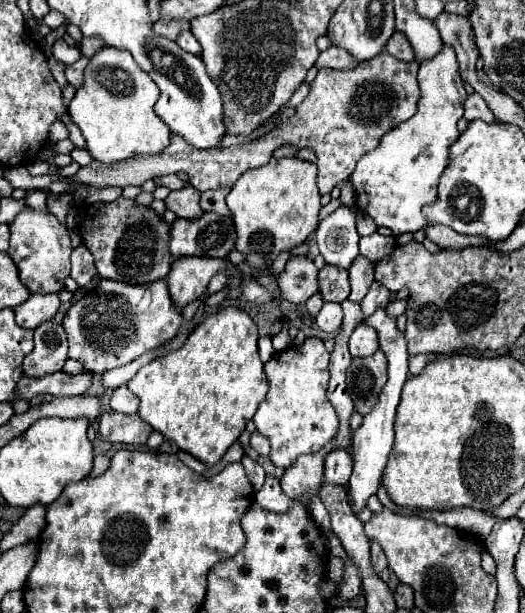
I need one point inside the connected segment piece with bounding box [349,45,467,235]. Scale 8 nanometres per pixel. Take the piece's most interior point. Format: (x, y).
(393, 183)

